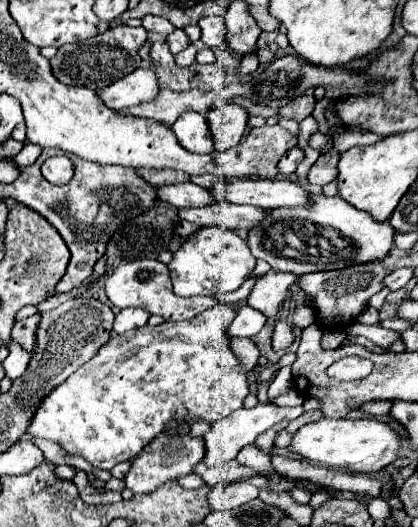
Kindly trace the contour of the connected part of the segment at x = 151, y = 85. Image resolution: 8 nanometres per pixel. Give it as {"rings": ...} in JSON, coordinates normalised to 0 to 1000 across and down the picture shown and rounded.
{"rings":[[[323,131],[323,139],[309,139],[304,146],[275,154],[275,161],[261,161],[256,169],[237,173],[256,203],[270,207],[299,207],[333,195],[371,192],[380,180],[385,161],[376,142],[361,131]]]}

